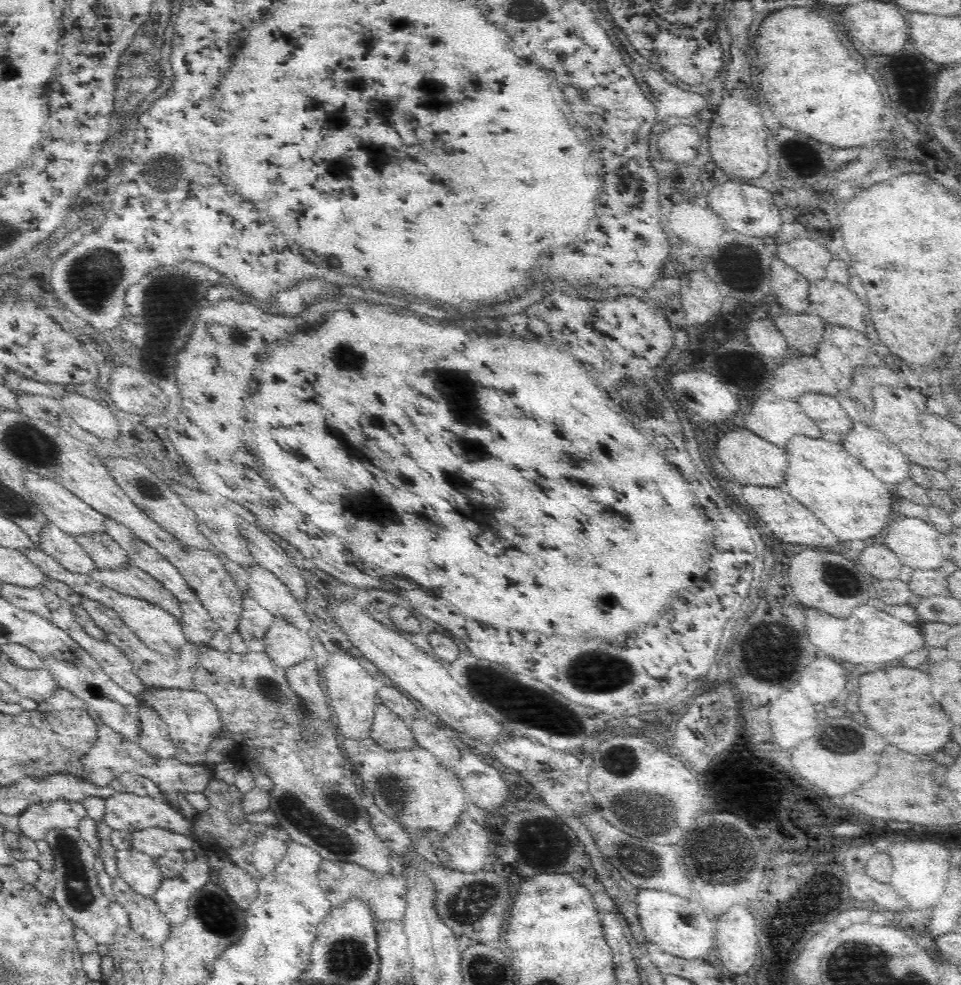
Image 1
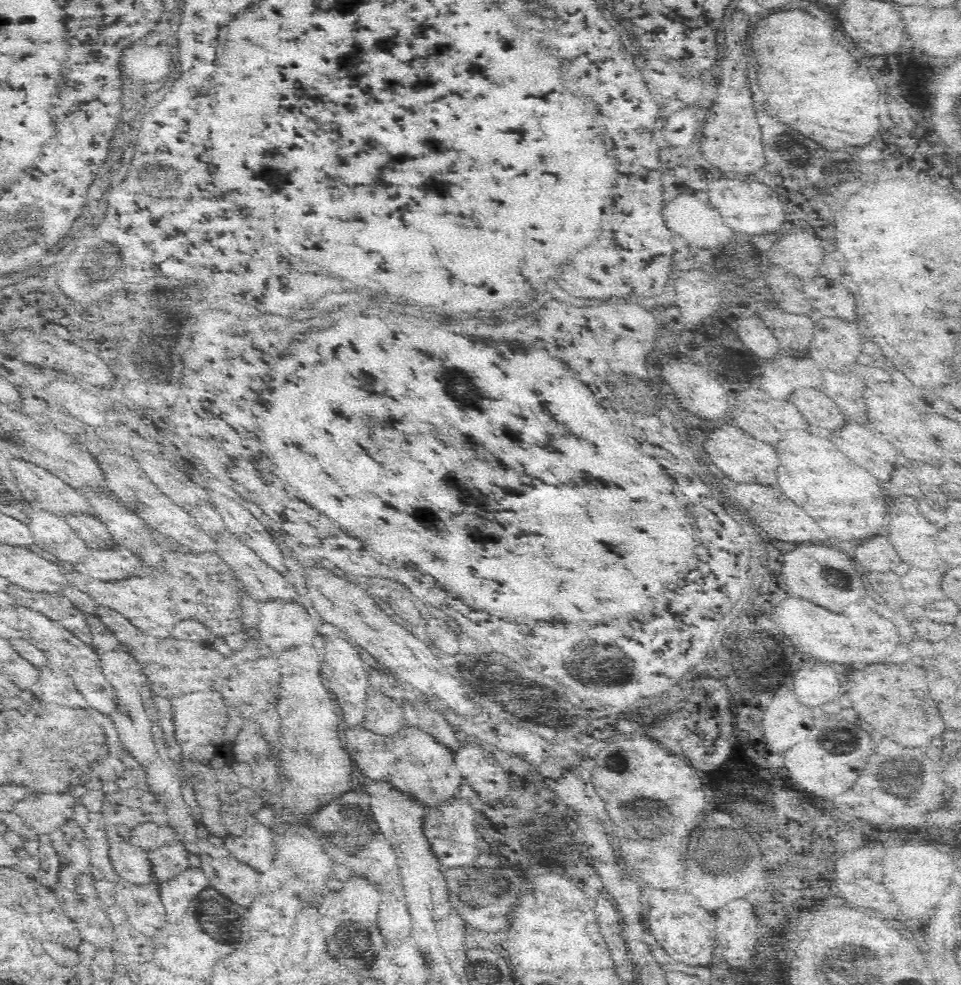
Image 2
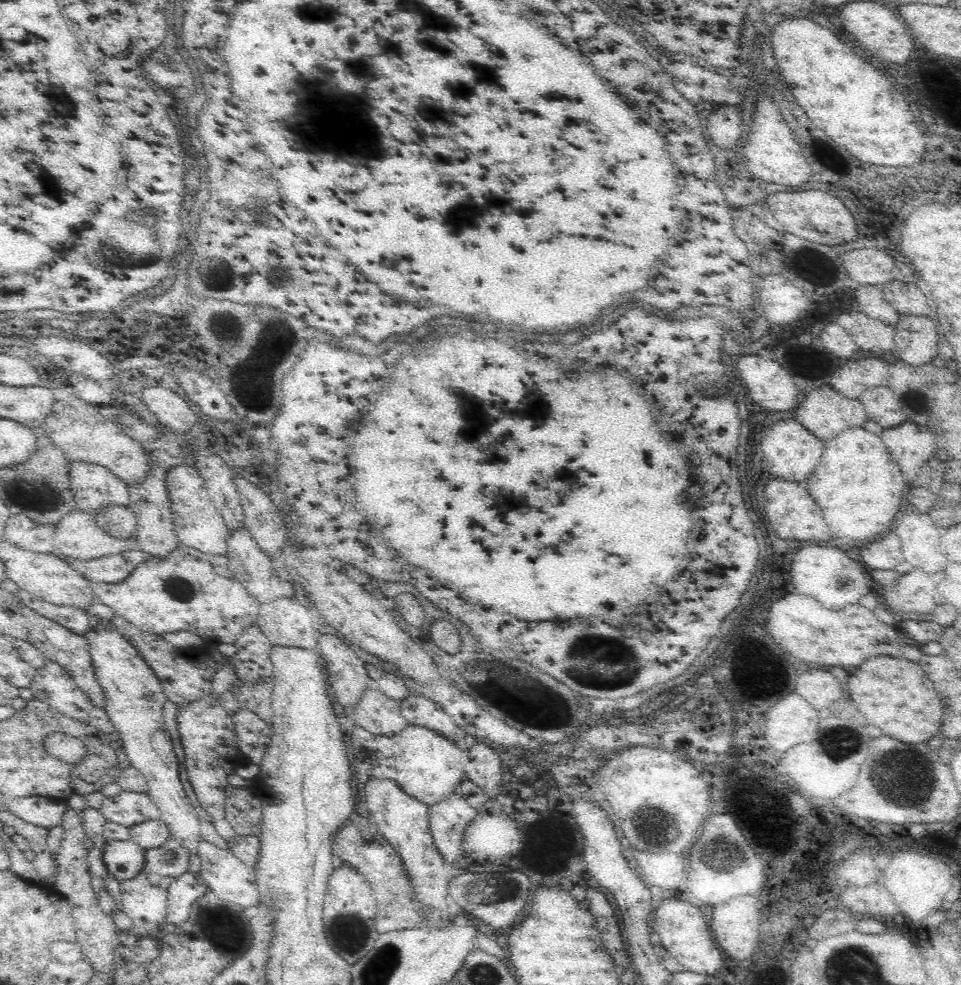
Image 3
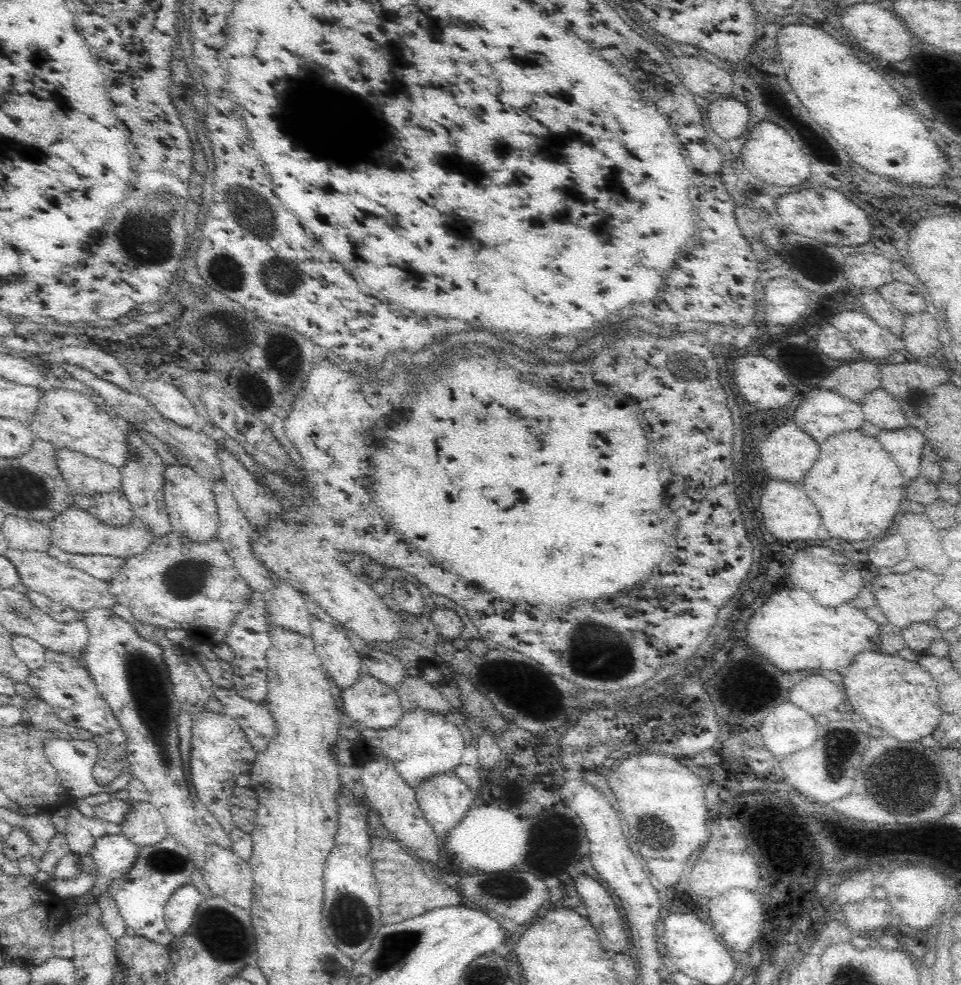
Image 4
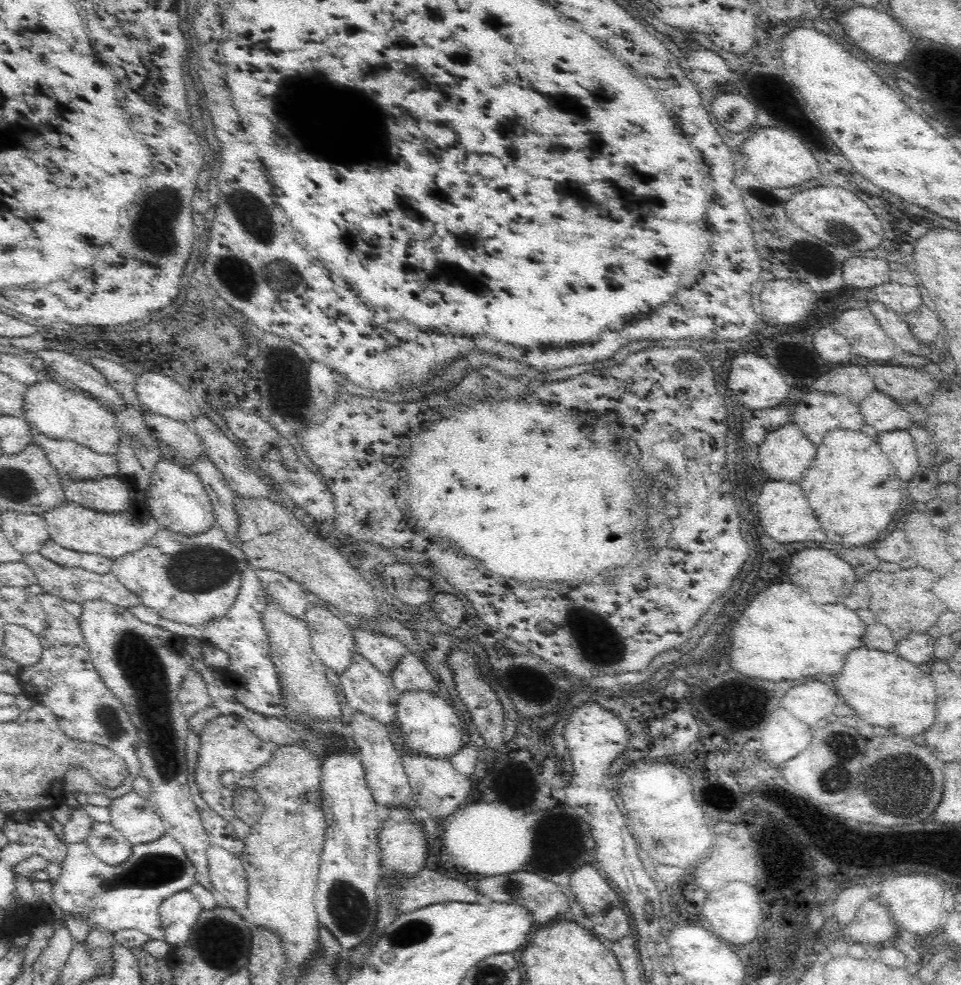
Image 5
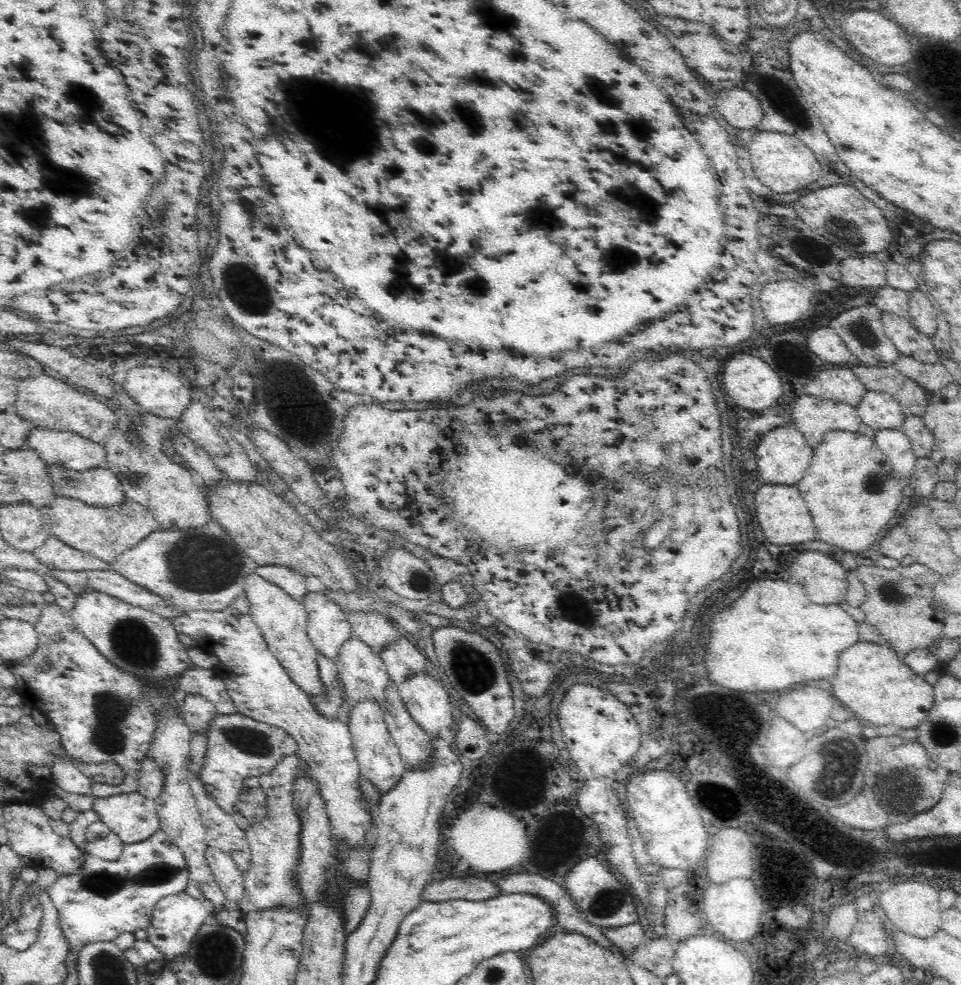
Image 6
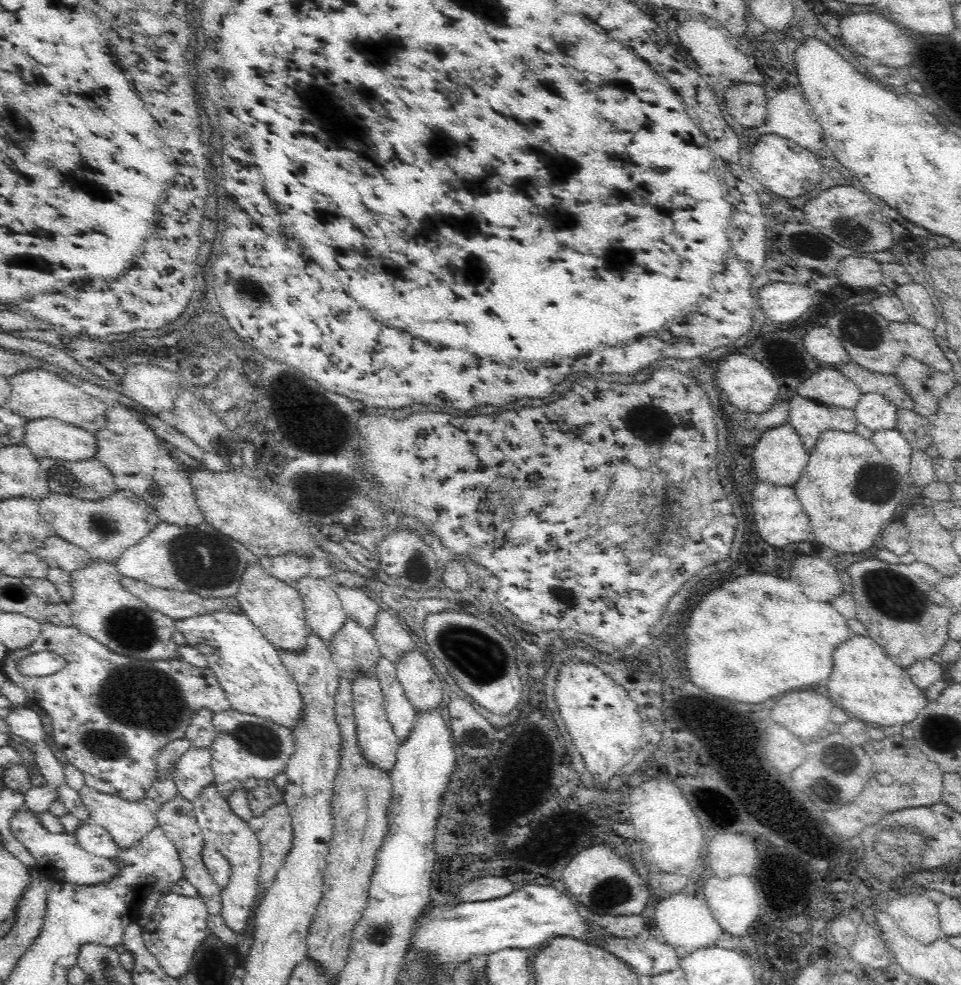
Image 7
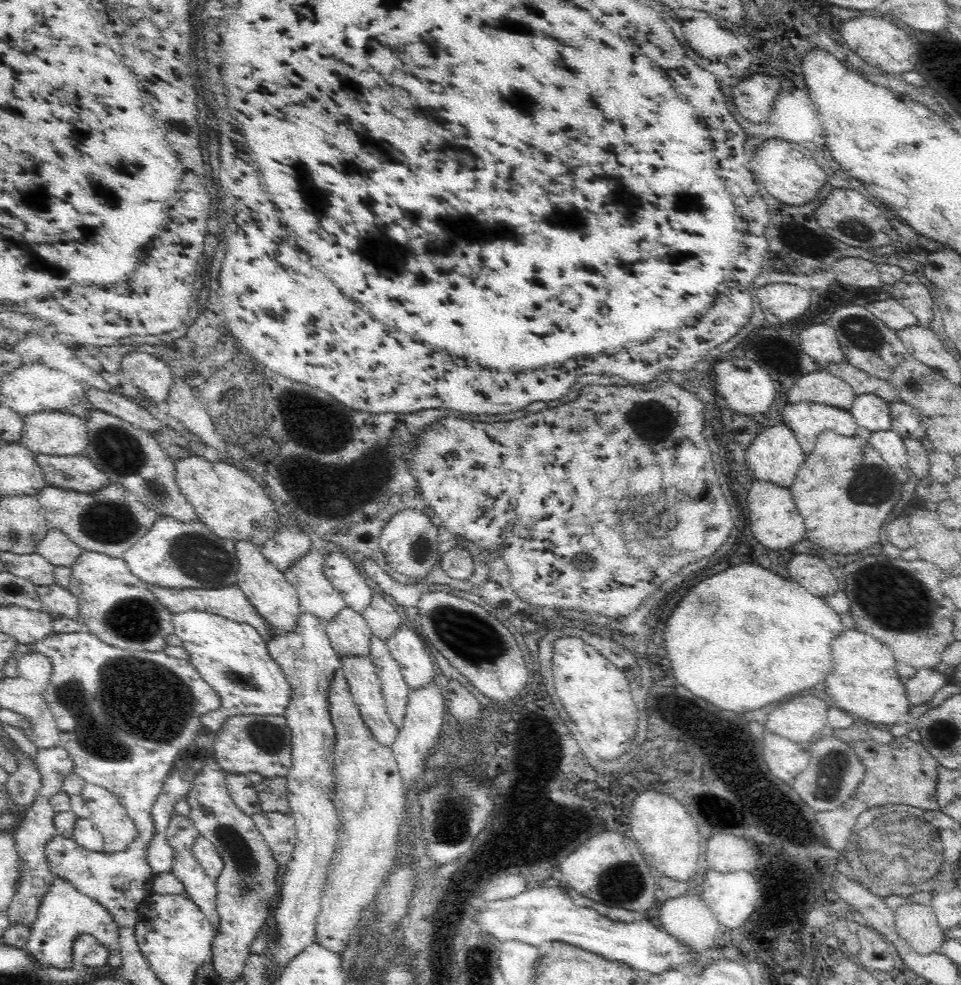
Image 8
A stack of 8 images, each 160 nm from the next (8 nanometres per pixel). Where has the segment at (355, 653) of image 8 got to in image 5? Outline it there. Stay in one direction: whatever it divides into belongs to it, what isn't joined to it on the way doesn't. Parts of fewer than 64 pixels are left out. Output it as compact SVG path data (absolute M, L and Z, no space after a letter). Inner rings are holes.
M362 655L353 656L351 665L339 676L340 688L342 694L346 697L348 704L355 712L360 712L371 719L378 721L380 724L390 726L396 721L397 708L400 700L400 693L393 685L390 676L380 673L370 661Z

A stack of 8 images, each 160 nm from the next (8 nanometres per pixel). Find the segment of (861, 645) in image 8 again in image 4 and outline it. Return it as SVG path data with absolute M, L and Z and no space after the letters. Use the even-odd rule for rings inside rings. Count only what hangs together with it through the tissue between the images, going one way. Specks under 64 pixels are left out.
M860 652L844 676L844 686L850 704L872 726L888 732L900 742L914 742L932 734L940 722L938 686L926 670L904 658L894 658L878 652Z

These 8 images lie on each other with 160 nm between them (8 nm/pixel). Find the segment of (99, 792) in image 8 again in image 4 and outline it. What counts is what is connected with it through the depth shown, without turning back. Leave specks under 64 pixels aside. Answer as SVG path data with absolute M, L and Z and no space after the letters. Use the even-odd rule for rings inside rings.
M134 802L121 823L121 829L126 838L139 847L152 846L169 838L162 815L149 802Z

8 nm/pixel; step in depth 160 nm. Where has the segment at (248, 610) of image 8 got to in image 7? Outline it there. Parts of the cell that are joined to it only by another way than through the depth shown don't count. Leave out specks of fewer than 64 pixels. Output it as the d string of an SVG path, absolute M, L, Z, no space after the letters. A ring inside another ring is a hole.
M120 576L120 585L130 595L138 597L143 603L146 603L149 608L168 616L174 621L191 618L192 616L216 613L218 610L239 606L236 598L204 599L200 595L196 595L196 593L156 588L127 576Z

